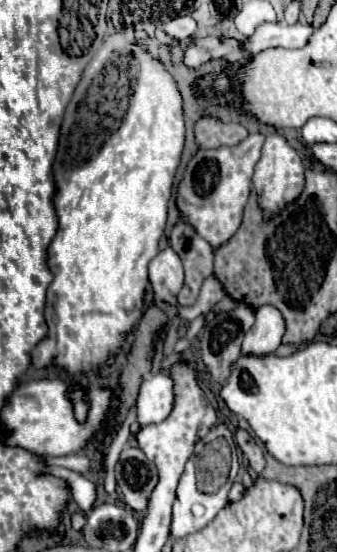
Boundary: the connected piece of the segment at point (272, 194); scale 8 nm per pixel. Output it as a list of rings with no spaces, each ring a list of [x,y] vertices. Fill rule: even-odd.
[[[282,134],[266,136],[264,148],[262,148],[262,158],[256,164],[252,182],[254,182],[254,190],[260,196],[260,208],[264,208],[264,212],[272,212],[272,214],[280,212],[280,208],[284,208],[284,204],[288,204],[288,200],[294,200],[296,196],[300,196],[300,188],[304,188],[302,158],[296,152],[296,148],[292,148]]]

